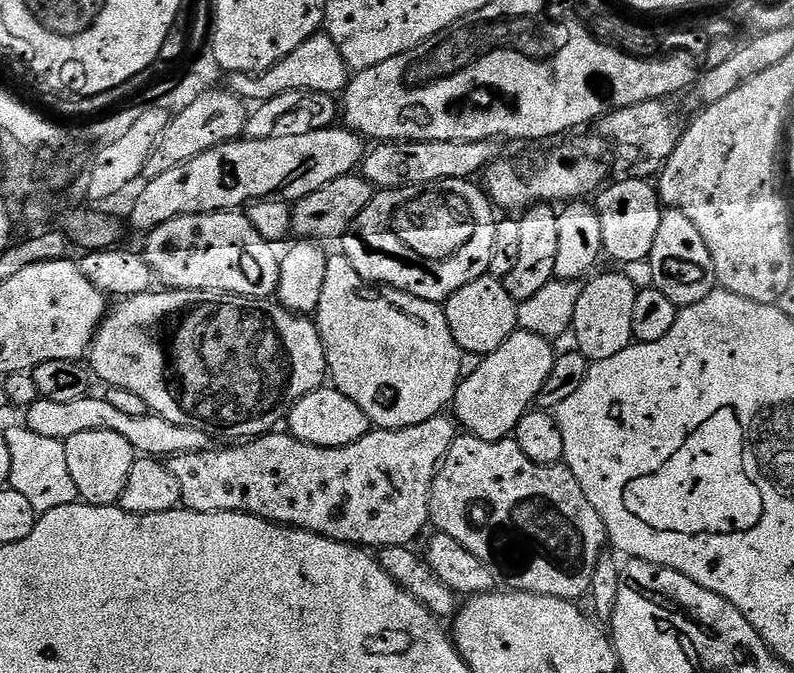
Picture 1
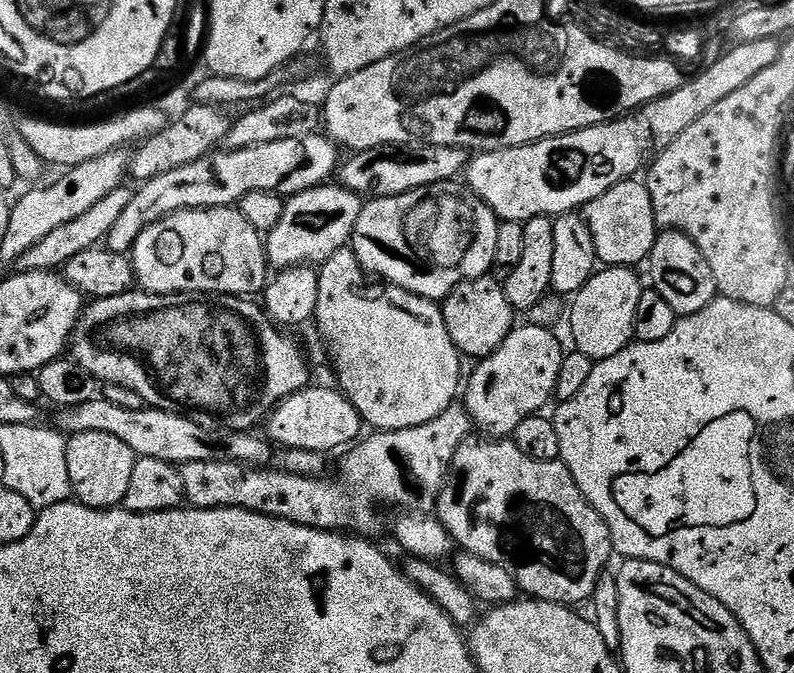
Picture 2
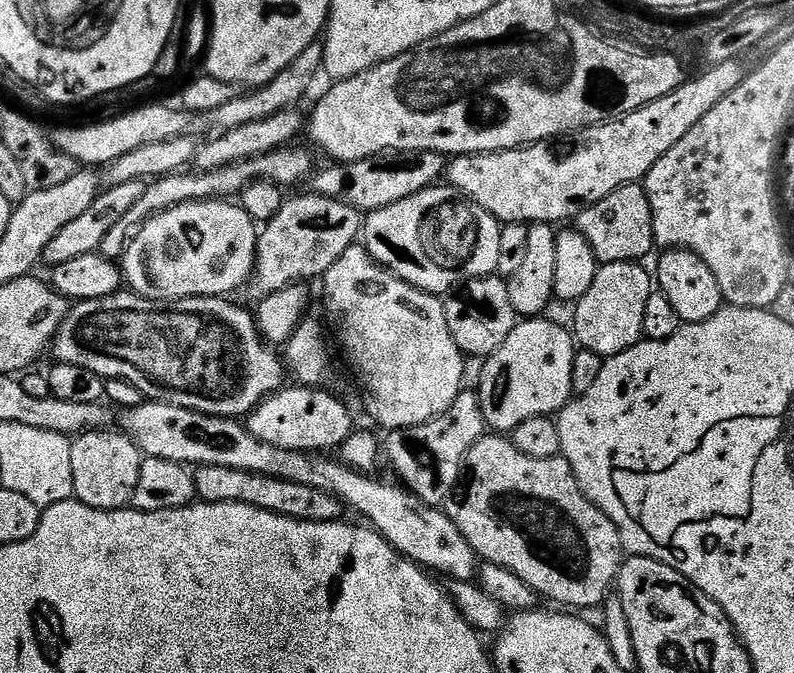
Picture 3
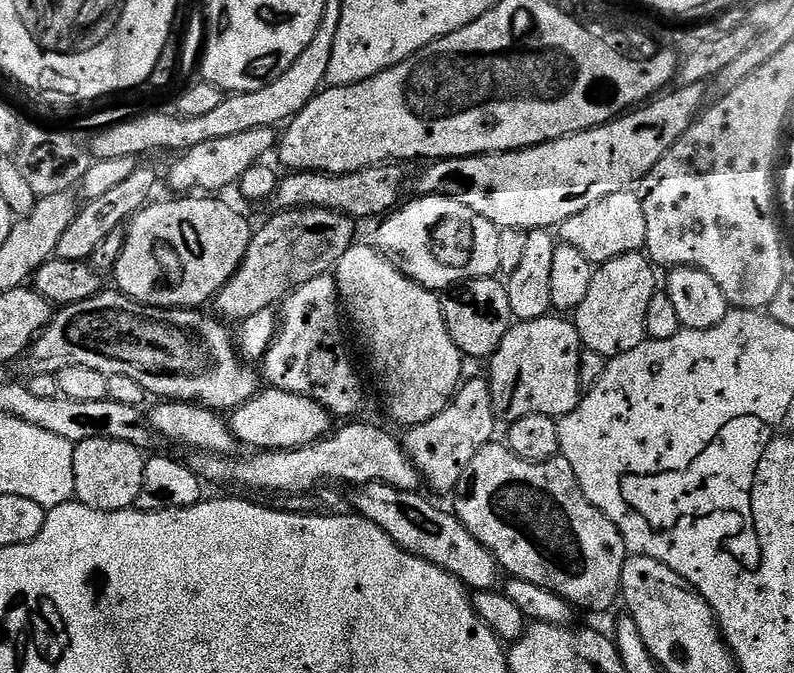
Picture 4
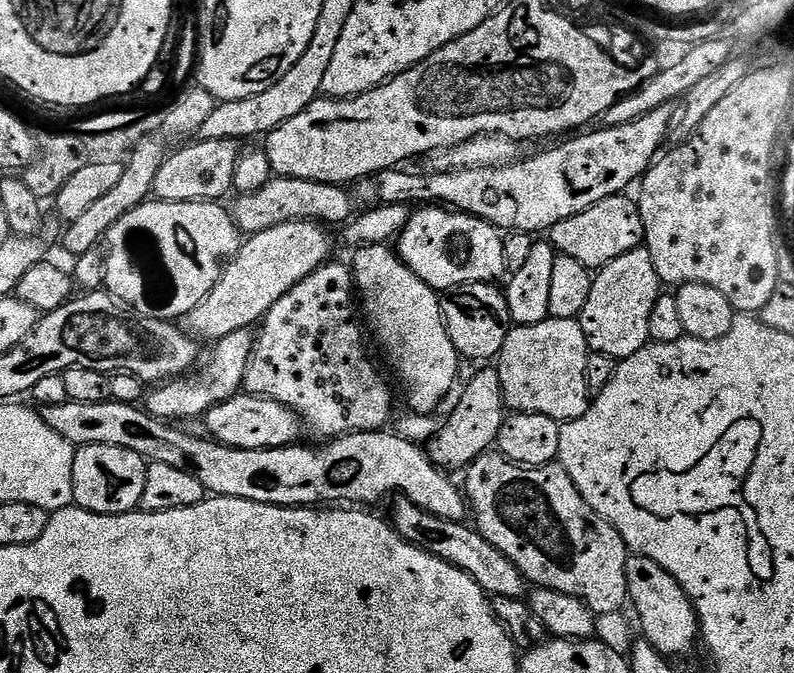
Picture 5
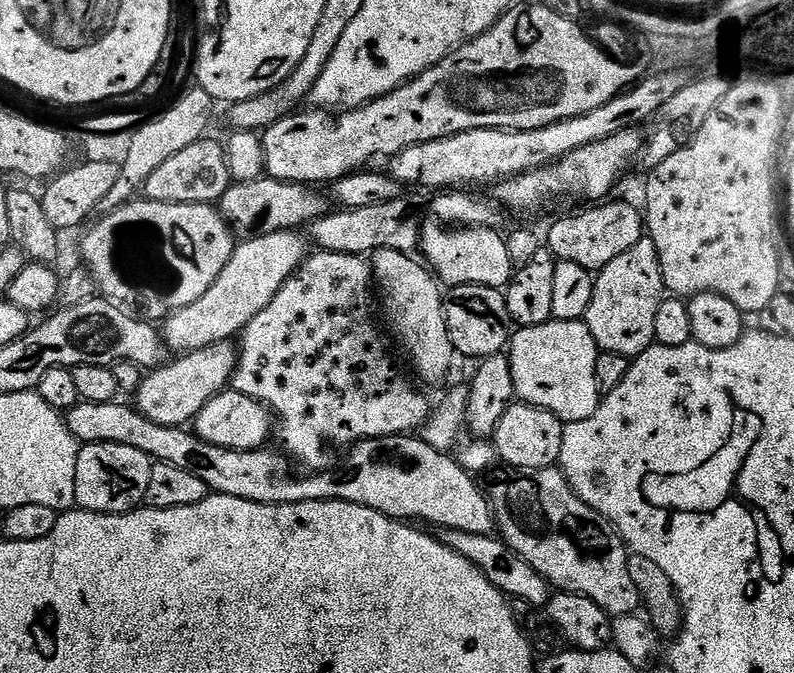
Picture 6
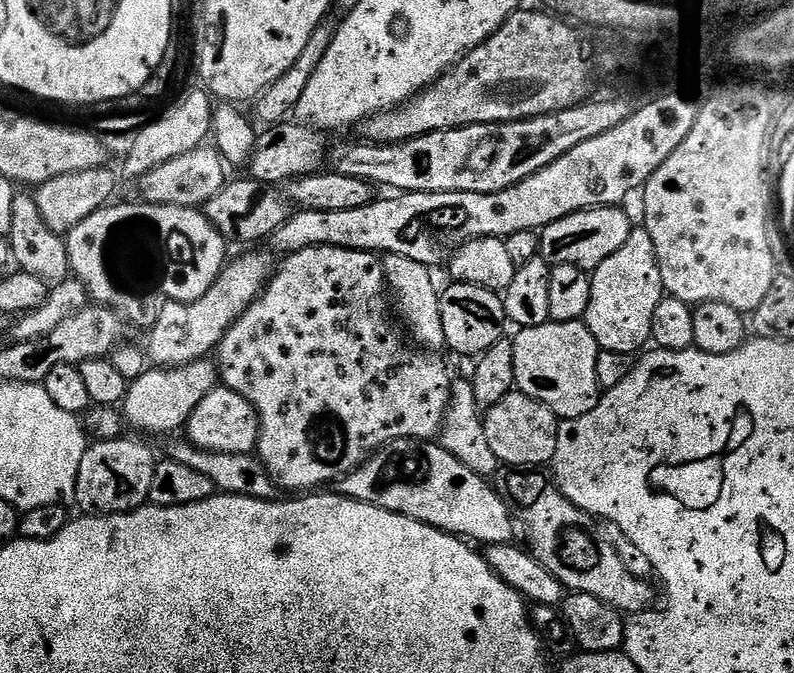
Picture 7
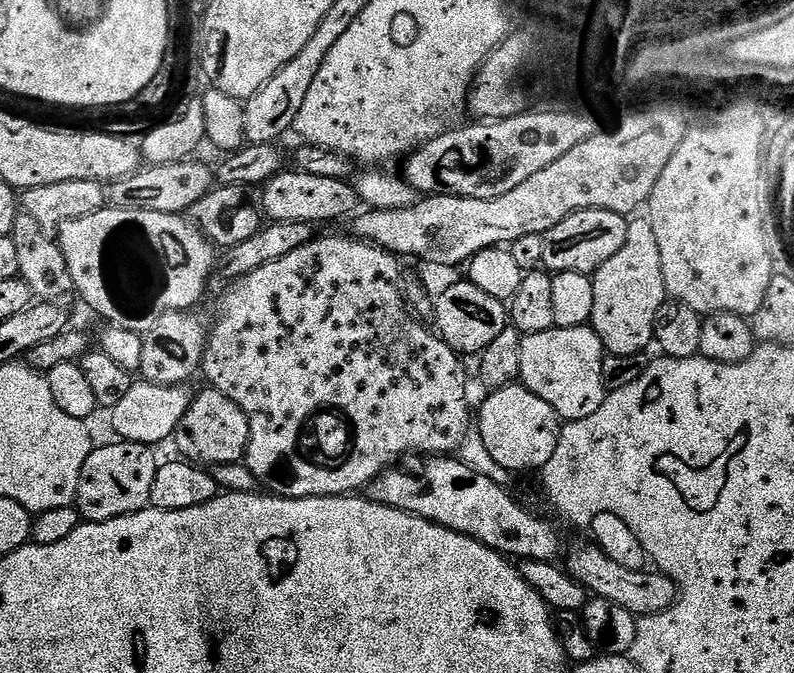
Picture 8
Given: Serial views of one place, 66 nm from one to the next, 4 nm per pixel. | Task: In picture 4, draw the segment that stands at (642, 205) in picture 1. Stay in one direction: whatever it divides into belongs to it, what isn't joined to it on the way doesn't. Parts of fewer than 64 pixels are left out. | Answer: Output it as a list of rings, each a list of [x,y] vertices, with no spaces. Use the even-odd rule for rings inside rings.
[[[625,190],[618,194],[606,194],[598,202],[590,202],[586,210],[578,210],[574,218],[558,225],[558,236],[563,243],[574,246],[594,266],[622,258],[622,254],[638,252],[646,242],[646,214],[642,210],[640,193],[636,190]]]

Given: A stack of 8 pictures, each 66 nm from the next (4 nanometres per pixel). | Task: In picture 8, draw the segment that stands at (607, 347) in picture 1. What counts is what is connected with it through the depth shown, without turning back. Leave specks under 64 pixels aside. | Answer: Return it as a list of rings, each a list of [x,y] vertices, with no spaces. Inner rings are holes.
[[[647,218],[628,220],[626,242],[622,242],[622,250],[610,258],[592,276],[594,282],[594,314],[590,326],[598,334],[605,353],[609,356],[640,356],[647,344],[653,343],[656,335],[656,315],[663,306],[666,293],[662,278],[662,257],[658,254],[658,241],[654,238],[654,226],[650,226]]]

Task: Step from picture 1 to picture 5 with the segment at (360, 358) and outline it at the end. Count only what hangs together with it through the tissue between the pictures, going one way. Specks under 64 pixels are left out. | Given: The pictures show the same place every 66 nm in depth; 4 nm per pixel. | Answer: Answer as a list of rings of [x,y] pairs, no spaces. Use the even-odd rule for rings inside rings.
[[[366,244],[355,249],[350,259],[352,279],[358,293],[362,312],[368,315],[367,327],[376,335],[378,343],[384,347],[392,368],[398,379],[404,383],[404,396],[413,413],[432,414],[436,407],[448,396],[448,391],[456,384],[456,371],[462,365],[462,357],[456,351],[454,342],[450,342],[450,334],[444,325],[444,312],[440,309],[441,297],[437,289],[431,288],[418,274],[404,264],[395,251],[391,252],[388,244]]]

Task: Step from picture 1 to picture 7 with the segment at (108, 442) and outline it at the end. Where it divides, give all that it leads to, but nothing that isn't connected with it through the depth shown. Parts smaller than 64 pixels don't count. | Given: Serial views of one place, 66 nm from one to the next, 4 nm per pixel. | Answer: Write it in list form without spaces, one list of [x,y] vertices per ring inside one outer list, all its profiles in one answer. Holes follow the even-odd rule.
[[[121,438],[119,440],[100,440],[93,443],[82,458],[82,466],[78,466],[78,482],[76,483],[76,499],[74,501],[75,507],[80,507],[79,510],[84,514],[95,514],[98,516],[115,516],[118,512],[132,512],[135,508],[143,508],[148,504],[148,495],[150,494],[150,482],[154,479],[154,470],[156,469],[158,460],[157,457],[152,457],[152,452],[144,444],[139,444],[136,440],[127,440]]]

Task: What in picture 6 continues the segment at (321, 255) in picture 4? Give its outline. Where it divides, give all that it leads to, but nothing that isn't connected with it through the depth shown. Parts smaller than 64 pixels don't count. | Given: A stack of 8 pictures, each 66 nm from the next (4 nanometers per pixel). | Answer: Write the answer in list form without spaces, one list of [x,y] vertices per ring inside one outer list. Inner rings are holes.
[[[293,230],[239,241],[233,247],[230,262],[222,266],[222,274],[218,274],[214,286],[210,286],[210,290],[206,290],[198,302],[172,312],[163,321],[162,335],[167,351],[183,354],[239,337],[244,327],[256,315],[262,314],[270,302],[274,302],[274,294],[282,290],[282,286],[300,269],[309,255],[310,249],[304,245],[300,235],[299,231]]]

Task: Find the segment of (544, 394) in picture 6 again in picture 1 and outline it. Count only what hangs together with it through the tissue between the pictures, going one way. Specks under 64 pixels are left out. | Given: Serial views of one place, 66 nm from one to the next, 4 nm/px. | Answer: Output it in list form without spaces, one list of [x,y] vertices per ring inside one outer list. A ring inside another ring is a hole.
[[[517,330],[512,337],[498,350],[494,350],[479,361],[480,364],[472,373],[465,375],[456,388],[456,395],[452,397],[451,411],[456,411],[454,420],[467,435],[477,436],[486,442],[498,442],[509,439],[515,433],[518,422],[537,403],[542,386],[546,386],[546,378],[550,378],[550,370],[554,366],[557,353],[552,352],[553,345],[542,336],[535,336],[532,332]]]

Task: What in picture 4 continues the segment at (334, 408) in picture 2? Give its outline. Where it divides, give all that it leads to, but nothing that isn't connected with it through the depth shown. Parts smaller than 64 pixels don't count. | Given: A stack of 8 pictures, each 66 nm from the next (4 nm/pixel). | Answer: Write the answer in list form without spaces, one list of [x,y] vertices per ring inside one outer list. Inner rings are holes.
[[[271,386],[265,387],[265,389],[265,392],[264,389],[257,391],[256,395],[251,396],[242,406],[231,409],[230,415],[227,417],[227,422],[241,445],[249,444],[249,449],[252,450],[305,448],[307,444],[313,444],[316,440],[322,440],[333,431],[334,417],[332,413],[326,411],[318,402],[314,402],[305,396],[283,392]]]

